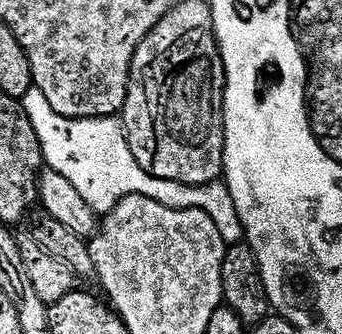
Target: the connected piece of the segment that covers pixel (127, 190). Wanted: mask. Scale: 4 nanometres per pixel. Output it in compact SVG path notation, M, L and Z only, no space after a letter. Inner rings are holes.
M33 85L22 94L20 102L28 121L32 121L32 129L36 129L43 164L60 173L97 213L111 211L116 201L126 195L143 195L172 209L200 209L216 221L216 229L220 229L220 237L227 245L243 242L240 213L236 213L236 201L232 201L232 193L228 193L225 182L192 185L161 179L140 169L136 157L132 157L132 149L128 149L121 118L101 115L91 119L69 119L56 113L56 109L48 105L44 93Z

